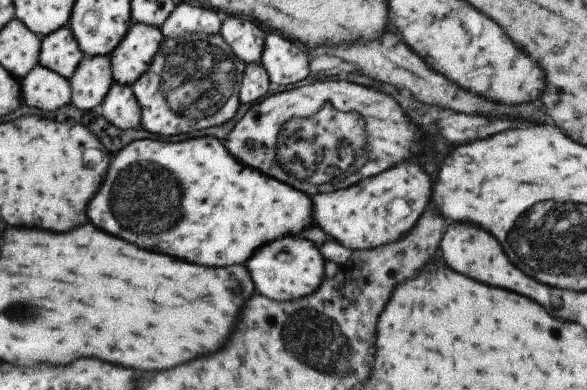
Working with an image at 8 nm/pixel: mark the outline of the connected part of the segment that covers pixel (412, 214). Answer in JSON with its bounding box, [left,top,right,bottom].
[314,164,430,251]

